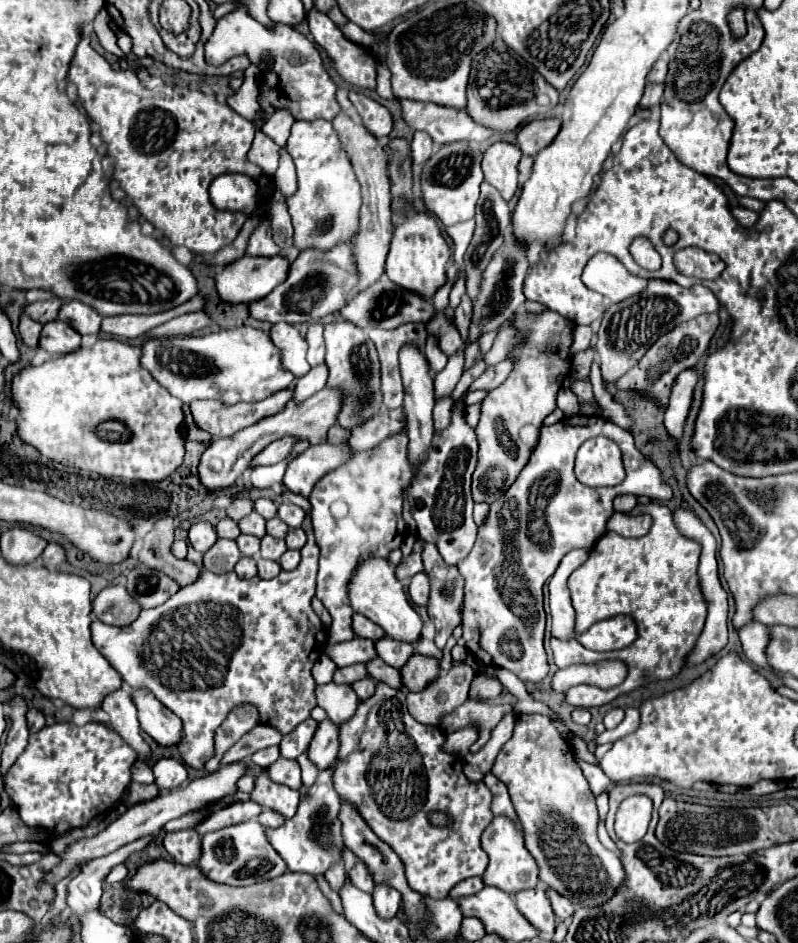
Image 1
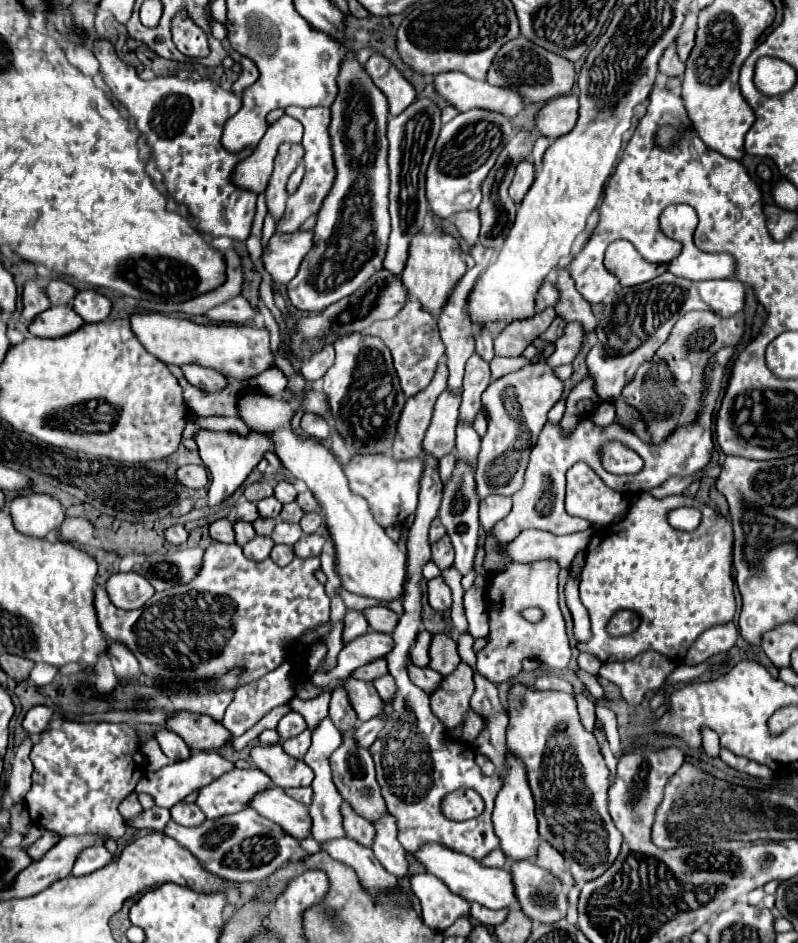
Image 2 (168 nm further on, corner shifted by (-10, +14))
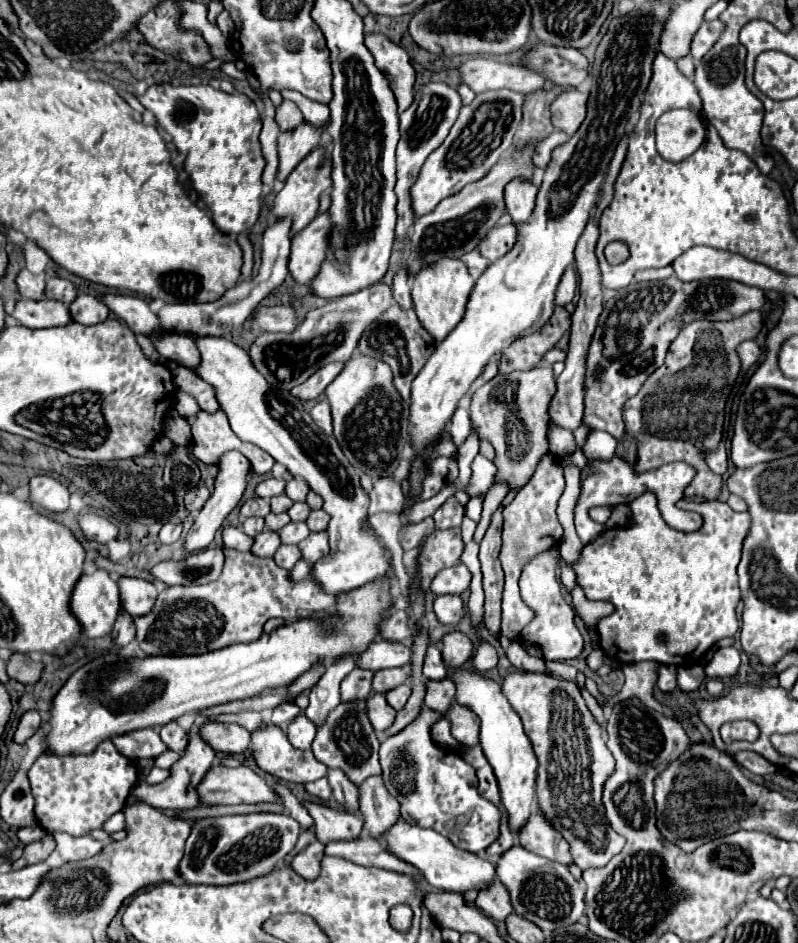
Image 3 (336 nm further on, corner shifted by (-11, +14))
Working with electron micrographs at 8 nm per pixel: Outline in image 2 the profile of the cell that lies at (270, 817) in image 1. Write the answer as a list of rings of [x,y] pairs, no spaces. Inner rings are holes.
[[[299,787],[299,789],[287,789],[287,795],[293,797],[295,801],[301,801],[305,805],[311,803],[311,797],[313,797],[313,789],[311,787]]]

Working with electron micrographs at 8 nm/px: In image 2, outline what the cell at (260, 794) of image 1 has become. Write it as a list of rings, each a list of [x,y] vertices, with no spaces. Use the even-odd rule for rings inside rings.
[[[281,743],[275,745],[255,745],[251,749],[251,761],[271,777],[273,785],[289,787],[307,787],[313,781],[313,771],[305,761],[299,761],[287,755]]]

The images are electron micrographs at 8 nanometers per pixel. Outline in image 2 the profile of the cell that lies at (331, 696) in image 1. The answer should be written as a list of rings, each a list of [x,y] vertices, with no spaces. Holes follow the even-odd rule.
[[[351,679],[351,705],[359,721],[369,721],[383,711],[383,699],[379,697],[373,683]]]

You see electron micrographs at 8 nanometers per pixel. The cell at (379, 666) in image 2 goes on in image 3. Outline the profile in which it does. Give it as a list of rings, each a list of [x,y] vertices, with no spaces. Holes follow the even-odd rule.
[[[402,667],[396,669],[380,669],[374,671],[374,679],[372,679],[372,689],[378,693],[386,693],[388,689],[394,689],[396,685],[406,683],[408,679],[408,671]]]

